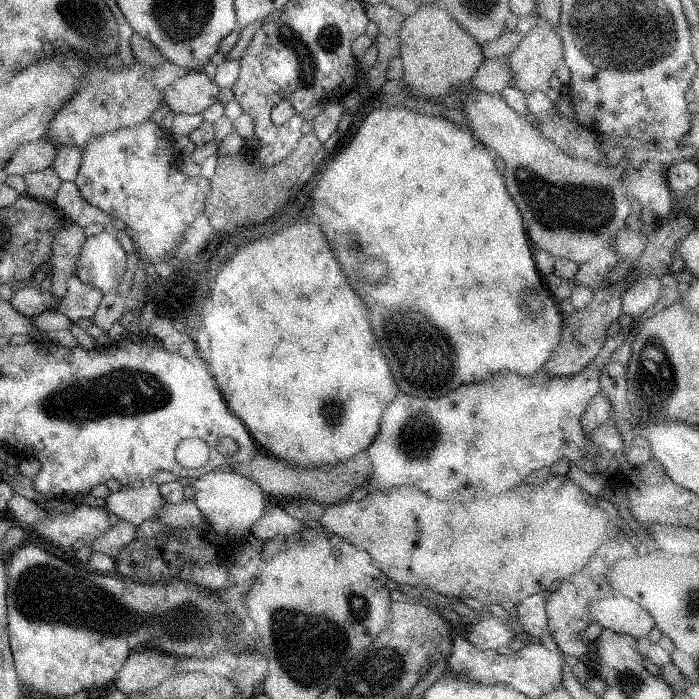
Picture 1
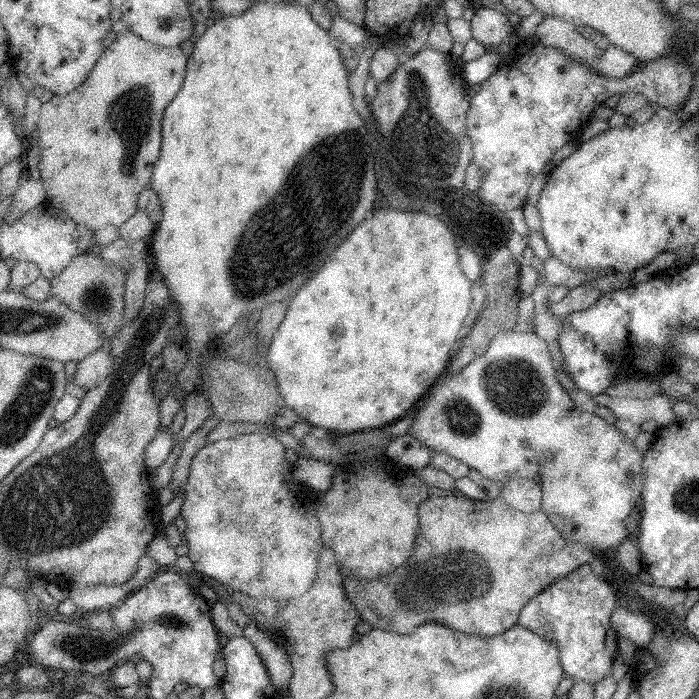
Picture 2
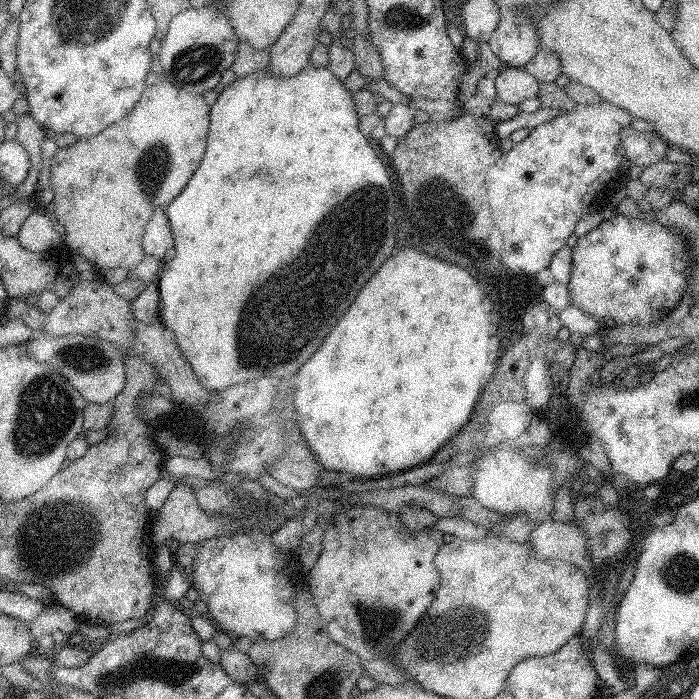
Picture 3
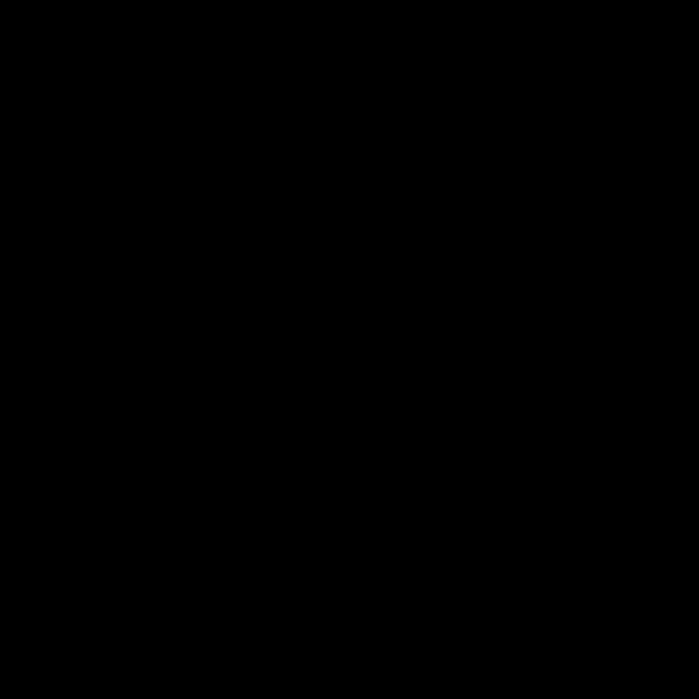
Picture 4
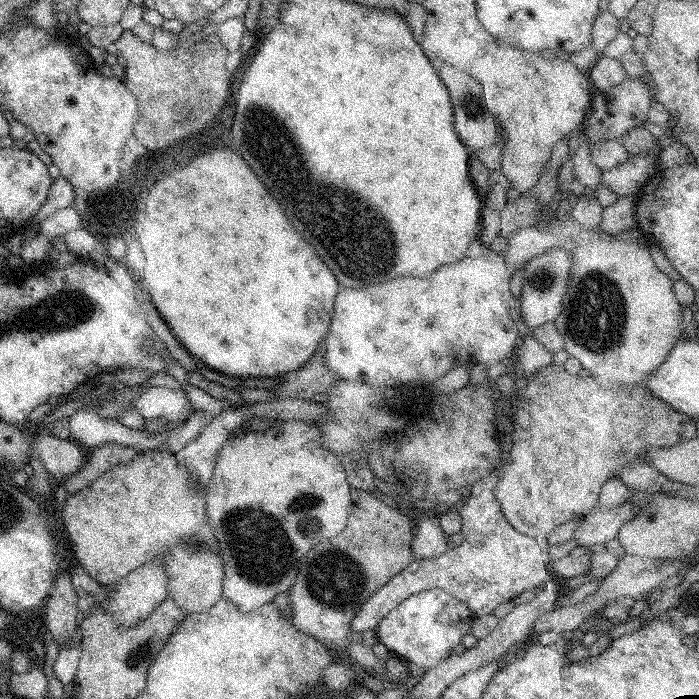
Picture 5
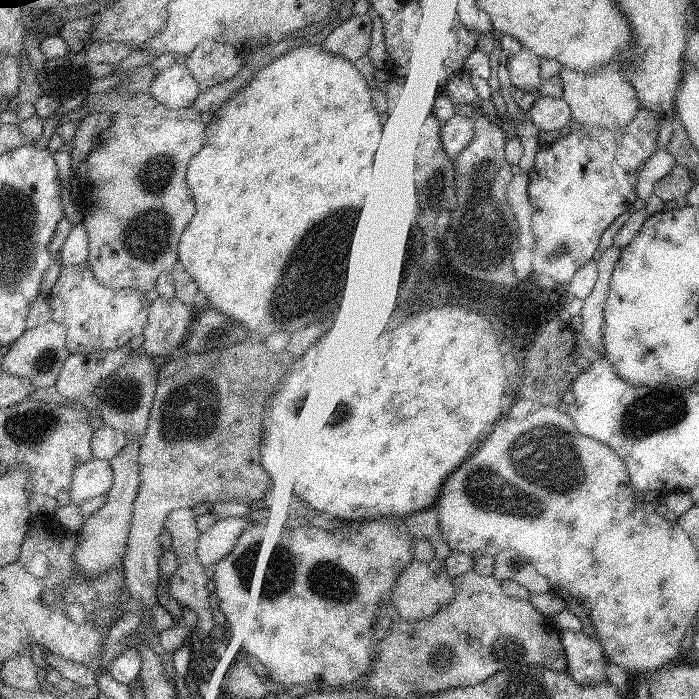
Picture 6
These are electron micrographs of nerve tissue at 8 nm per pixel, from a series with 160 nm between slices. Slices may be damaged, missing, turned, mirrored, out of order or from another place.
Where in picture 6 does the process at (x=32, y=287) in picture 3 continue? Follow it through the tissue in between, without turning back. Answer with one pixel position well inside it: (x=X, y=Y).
(x=99, y=319)

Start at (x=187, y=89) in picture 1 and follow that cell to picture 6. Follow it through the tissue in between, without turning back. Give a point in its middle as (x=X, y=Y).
(x=549, y=113)

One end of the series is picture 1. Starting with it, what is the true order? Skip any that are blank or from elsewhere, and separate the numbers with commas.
1, 5, 3, 2, 6

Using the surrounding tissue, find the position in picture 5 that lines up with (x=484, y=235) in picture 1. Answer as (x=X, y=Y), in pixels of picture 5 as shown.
(x=411, y=131)

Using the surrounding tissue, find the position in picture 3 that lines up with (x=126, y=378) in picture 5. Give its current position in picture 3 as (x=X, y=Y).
(x=516, y=460)

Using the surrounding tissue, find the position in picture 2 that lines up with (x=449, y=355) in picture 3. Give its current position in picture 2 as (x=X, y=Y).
(x=434, y=298)

